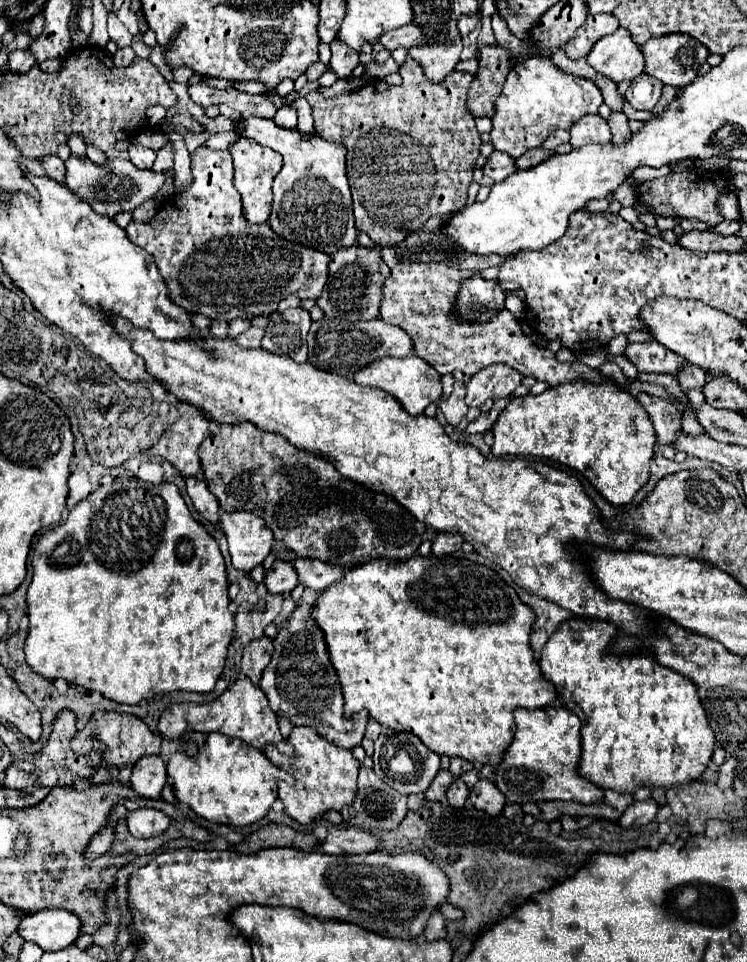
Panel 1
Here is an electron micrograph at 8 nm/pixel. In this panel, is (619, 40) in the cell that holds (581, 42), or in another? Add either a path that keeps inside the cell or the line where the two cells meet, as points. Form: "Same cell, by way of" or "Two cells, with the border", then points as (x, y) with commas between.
Two cells, with the border (586, 58), (592, 47), (596, 44), (596, 41), (599, 41), (604, 35), (614, 33), (620, 27)

